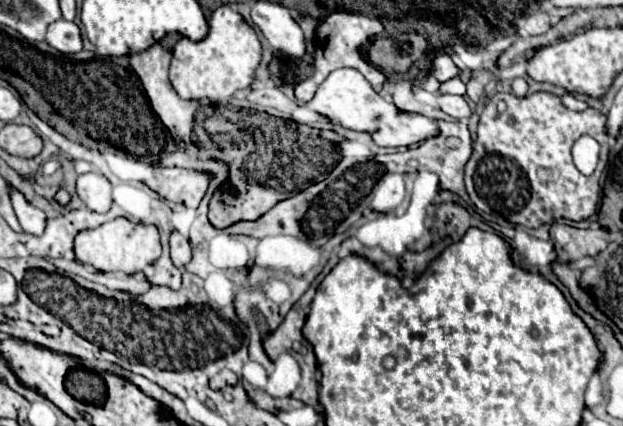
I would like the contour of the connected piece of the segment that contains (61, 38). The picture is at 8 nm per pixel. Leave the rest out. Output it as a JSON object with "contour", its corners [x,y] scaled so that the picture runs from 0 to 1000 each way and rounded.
{"contour":[[[93,45],[90,54],[77,59],[74,101],[93,115],[96,124],[125,124],[132,120],[132,82],[119,49]]]}

